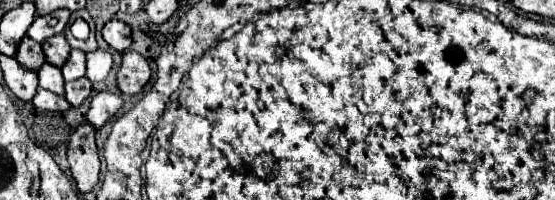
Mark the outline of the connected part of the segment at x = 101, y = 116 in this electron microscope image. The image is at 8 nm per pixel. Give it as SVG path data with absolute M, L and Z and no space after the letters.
M96 93L96 97L90 103L90 111L88 111L88 121L94 125L94 129L100 129L110 117L116 115L116 111L122 107L122 97L114 95L114 93Z

